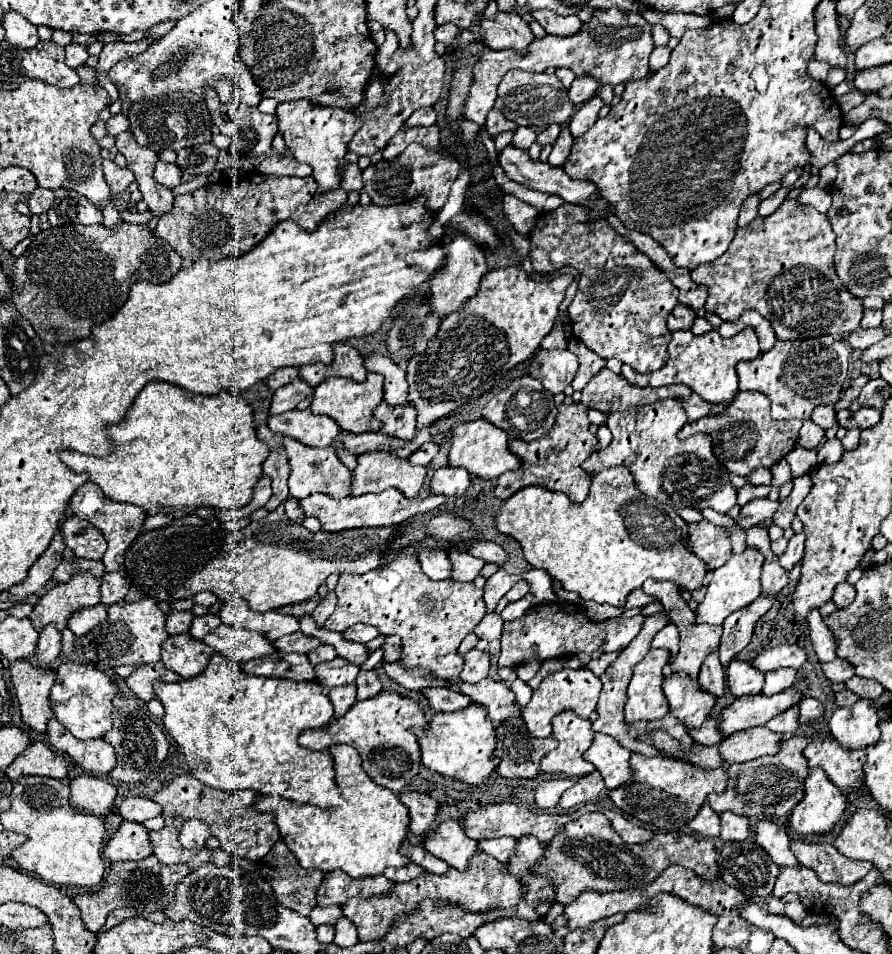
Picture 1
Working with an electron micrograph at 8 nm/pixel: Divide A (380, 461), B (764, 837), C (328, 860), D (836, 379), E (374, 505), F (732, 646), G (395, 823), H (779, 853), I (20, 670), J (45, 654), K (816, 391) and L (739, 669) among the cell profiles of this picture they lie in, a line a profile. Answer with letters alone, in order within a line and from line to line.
A
B H
C G
D K
E
F
I
J
L

